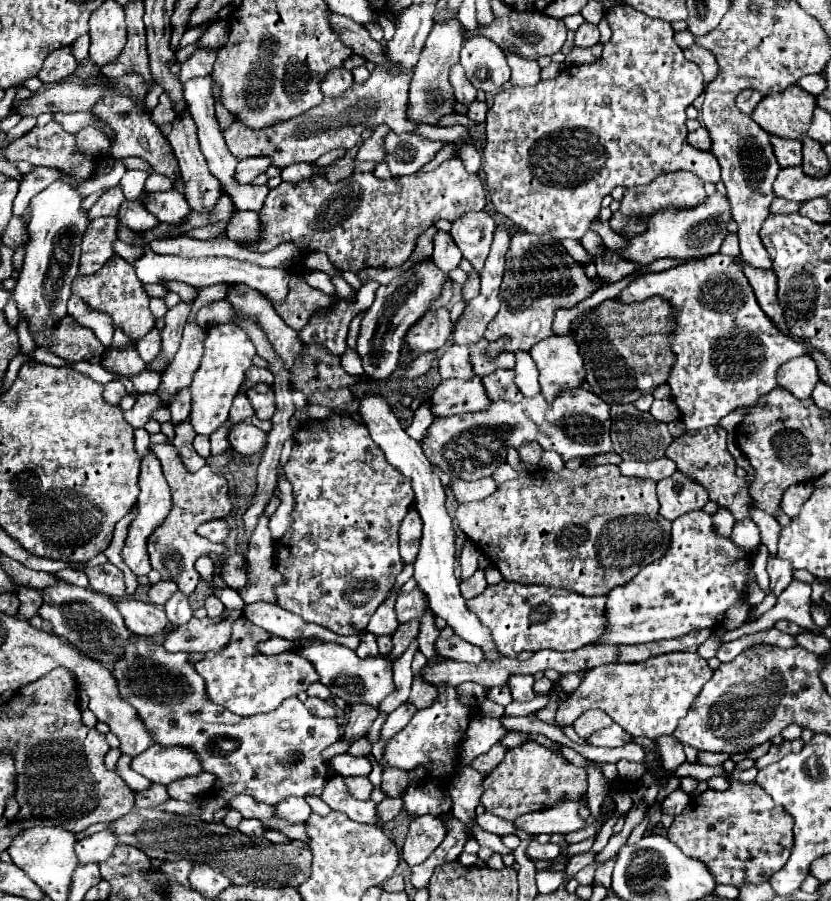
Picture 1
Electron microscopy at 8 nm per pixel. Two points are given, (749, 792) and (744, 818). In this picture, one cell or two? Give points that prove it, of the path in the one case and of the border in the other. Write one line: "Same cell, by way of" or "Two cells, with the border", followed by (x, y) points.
Same cell, by way of (745, 803)

